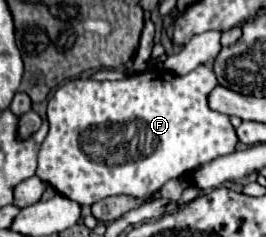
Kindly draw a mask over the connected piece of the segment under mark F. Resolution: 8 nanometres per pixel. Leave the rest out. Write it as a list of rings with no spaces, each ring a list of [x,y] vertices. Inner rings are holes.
[[[153,66],[115,82],[97,82],[89,78],[65,82],[47,104],[49,134],[39,152],[37,176],[81,206],[93,206],[95,202],[117,194],[151,202],[153,194],[159,192],[171,178],[193,172],[235,150],[237,136],[229,116],[209,108],[207,98],[215,86],[217,80],[209,66],[197,66],[185,76],[177,76],[173,72],[167,74],[165,68]]]

